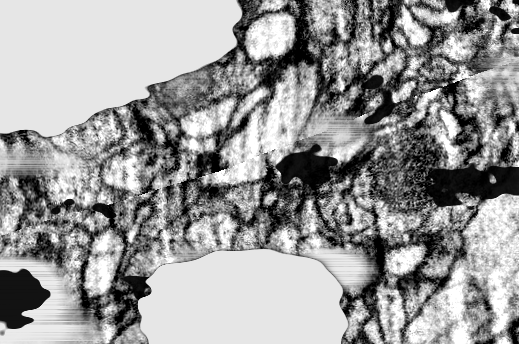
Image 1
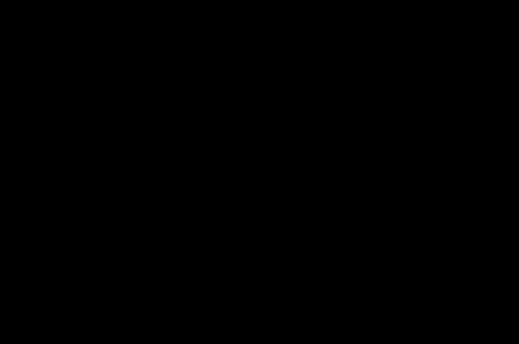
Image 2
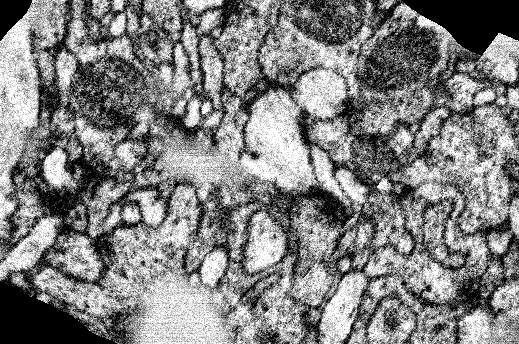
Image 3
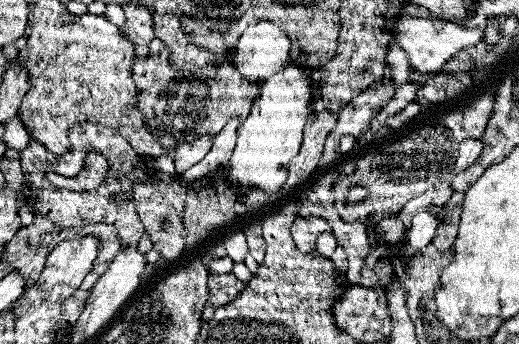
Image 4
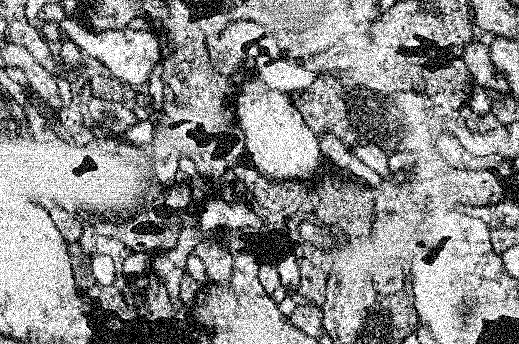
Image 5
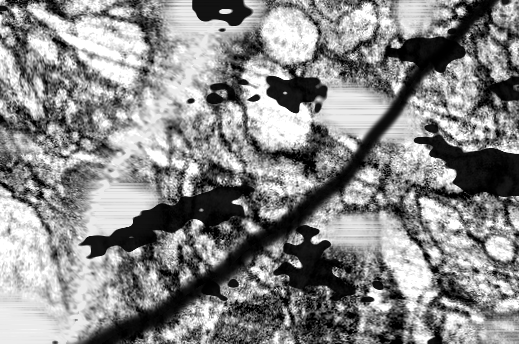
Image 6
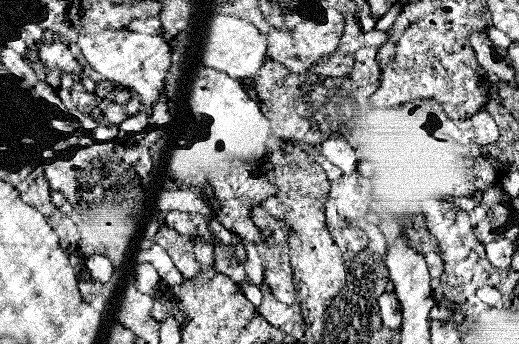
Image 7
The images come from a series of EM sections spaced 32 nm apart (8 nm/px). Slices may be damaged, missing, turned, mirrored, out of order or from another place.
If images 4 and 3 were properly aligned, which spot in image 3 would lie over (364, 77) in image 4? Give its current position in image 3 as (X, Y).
(225, 54)

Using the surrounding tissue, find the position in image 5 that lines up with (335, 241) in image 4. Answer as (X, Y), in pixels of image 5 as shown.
(187, 269)

